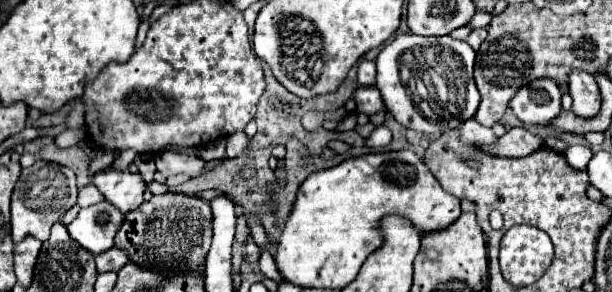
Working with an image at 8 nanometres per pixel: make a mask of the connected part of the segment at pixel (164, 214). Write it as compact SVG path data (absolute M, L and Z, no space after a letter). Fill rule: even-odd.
M173 191L153 195L125 215L125 221L115 235L115 247L127 251L129 261L141 269L167 271L169 275L175 275L177 271L197 271L205 265L209 253L213 237L211 221L213 213L209 201L197 195Z

